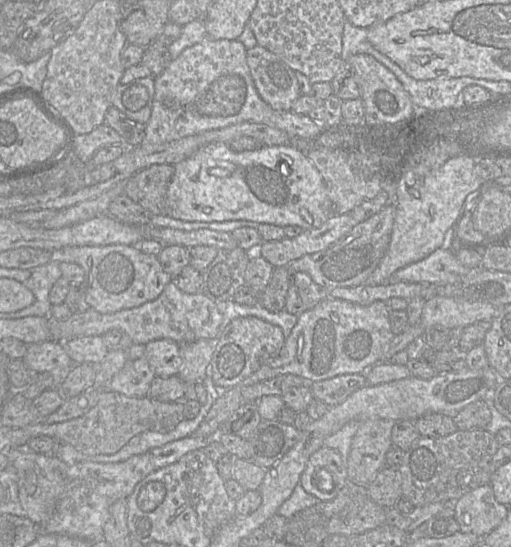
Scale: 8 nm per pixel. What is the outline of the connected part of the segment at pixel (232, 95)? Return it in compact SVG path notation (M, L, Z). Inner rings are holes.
M206 37L188 47L155 77L155 95L151 117L145 127L142 144L162 144L207 130L224 128L241 122L263 123L285 131L291 139L315 139L323 131L324 122L315 122L307 114L272 109L260 97L246 61L246 47L238 40L215 40Z

